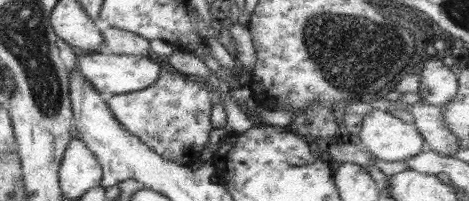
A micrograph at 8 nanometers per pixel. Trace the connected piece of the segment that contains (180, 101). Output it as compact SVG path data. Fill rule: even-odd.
M169 63L164 66L164 72L154 86L113 95L107 102L114 111L114 117L152 150L172 162L192 167L201 158L213 132L210 114L215 103L212 101L214 93L209 86L200 84L200 80L190 80Z

